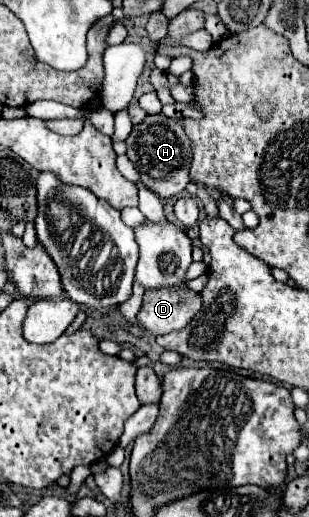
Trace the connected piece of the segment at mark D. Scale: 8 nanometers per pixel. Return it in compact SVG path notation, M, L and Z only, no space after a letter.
M185 285L151 289L143 295L143 307L137 313L137 323L153 335L165 335L183 329L199 309L201 295Z

